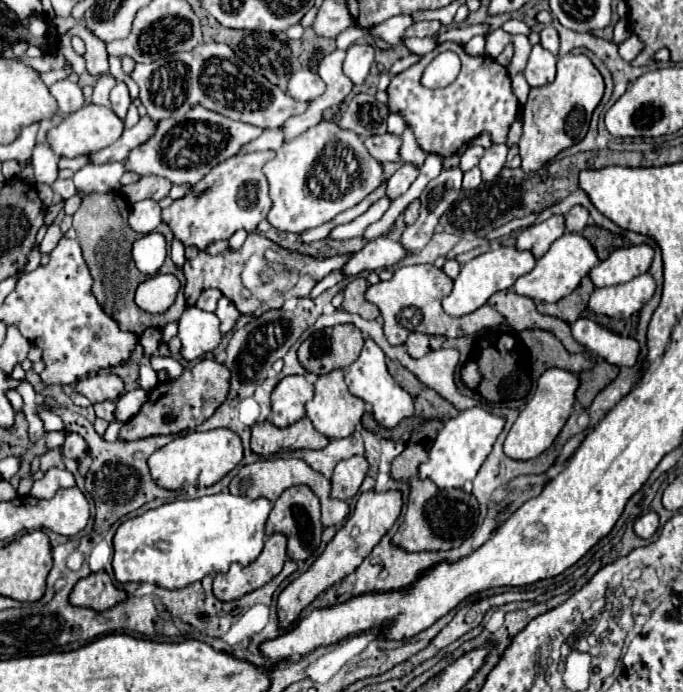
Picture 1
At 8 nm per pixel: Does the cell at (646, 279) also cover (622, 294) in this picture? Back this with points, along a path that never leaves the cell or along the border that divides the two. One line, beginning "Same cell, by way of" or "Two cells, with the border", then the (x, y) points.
Same cell, by way of (628, 289)

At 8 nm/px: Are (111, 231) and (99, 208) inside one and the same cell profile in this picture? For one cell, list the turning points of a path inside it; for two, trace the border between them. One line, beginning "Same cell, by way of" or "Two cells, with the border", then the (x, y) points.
Same cell, by way of (102, 220)

